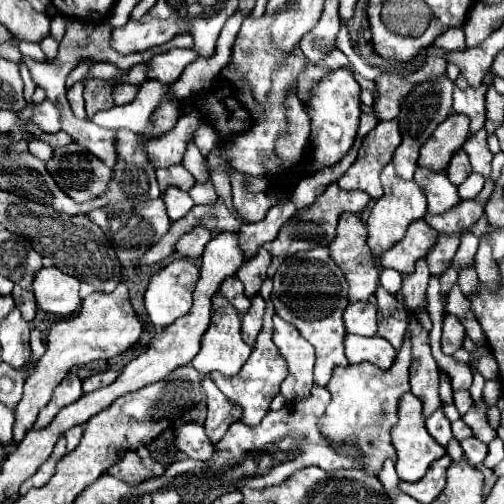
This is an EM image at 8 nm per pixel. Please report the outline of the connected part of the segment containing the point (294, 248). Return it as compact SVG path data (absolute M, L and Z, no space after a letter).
M337 183L327 185L325 191L315 199L313 205L309 205L309 207L305 207L305 209L299 209L299 211L291 217L291 221L287 221L287 223L281 227L279 235L277 235L273 241L269 241L269 243L263 245L263 247L271 253L271 257L273 257L269 277L273 277L273 273L275 273L277 267L281 265L281 261L287 259L287 257L291 257L293 253L297 253L297 251L307 251L307 249L315 249L315 247L327 247L327 245L333 241L333 237L335 237L335 227L337 227L339 215L341 215L343 211L357 213L357 211L361 211L367 203L369 203L369 197L367 197L367 193L363 193L363 191L343 191L343 189L339 189Z

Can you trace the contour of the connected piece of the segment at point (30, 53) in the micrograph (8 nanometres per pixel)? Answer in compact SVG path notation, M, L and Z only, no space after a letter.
M23 41L23 43L19 43L19 49L25 57L35 57L37 61L45 61L45 53L41 51L39 43L35 43L35 41Z

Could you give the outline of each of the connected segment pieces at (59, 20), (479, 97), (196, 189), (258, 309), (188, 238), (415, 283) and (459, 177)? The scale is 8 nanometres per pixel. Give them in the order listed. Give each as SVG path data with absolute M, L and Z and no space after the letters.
M57 13L57 17L53 17L51 19L51 37L55 37L57 41L61 41L63 39L63 35L65 35L65 27L67 27L67 17L63 17L61 13Z
M481 83L479 87L457 89L454 84L453 111L465 113L471 119L471 133L477 133L485 121L485 91L487 85Z
M209 179L209 181L205 181L205 183L195 181L195 185L189 189L189 195L191 195L191 199L193 199L197 205L211 203L211 201L215 201L215 197L217 197L215 187L213 187L211 179Z
M255 295L251 297L251 309L247 313L243 313L243 325L241 325L241 335L243 335L243 341L247 345L255 345L255 339L257 339L257 333L261 331L261 325L263 325L263 311L265 311L265 301L261 295Z
M195 227L195 229L191 229L189 233L185 233L185 235L177 241L175 249L177 249L181 255L185 255L185 257L197 259L197 257L201 257L203 245L207 245L209 239L211 239L211 231L209 231L209 229L205 229L205 227Z
M425 259L415 263L415 271L403 275L403 297L405 297L405 311L411 315L415 307L425 307L425 289L429 281L429 267Z
M459 149L455 153L455 157L451 157L447 169L445 169L445 175L449 177L449 181L453 185L459 185L471 171L471 165L469 165L469 159L467 159L467 153L463 149Z

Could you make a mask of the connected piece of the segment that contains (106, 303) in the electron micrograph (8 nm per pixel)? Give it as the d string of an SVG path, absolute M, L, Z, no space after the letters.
M119 283L113 293L91 293L83 301L83 309L77 315L55 321L47 331L47 343L45 343L47 351L37 361L31 377L27 379L27 385L23 391L25 395L21 397L21 401L15 407L13 443L19 443L23 439L23 435L33 427L39 409L49 403L53 389L57 387L57 383L65 377L65 373L71 367L83 365L83 363L89 363L95 359L111 359L111 357L123 353L125 349L129 349L131 345L135 345L139 341L141 331L143 331L141 321L137 319L133 307L131 307L129 293L123 283Z

